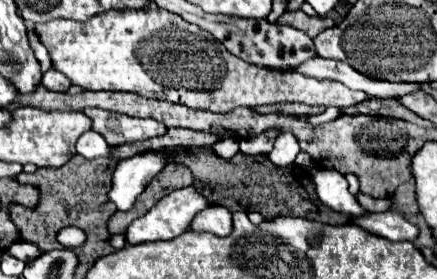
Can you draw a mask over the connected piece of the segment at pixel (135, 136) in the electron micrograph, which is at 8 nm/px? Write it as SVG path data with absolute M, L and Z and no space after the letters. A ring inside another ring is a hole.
M86 108L84 114L92 118L92 130L102 134L102 138L110 146L150 140L154 136L166 134L166 130L168 130L166 126L162 126L150 118L142 120L142 118L132 118L126 114L100 110L100 108Z

